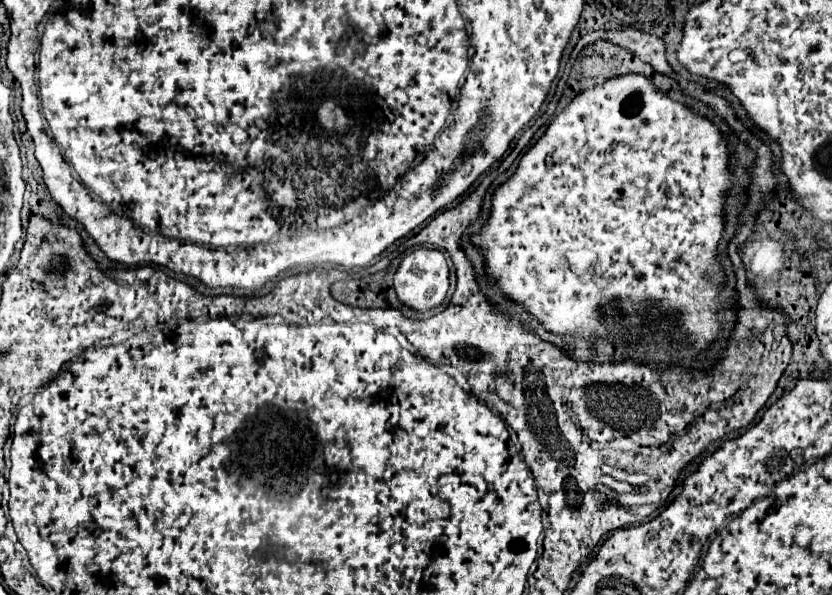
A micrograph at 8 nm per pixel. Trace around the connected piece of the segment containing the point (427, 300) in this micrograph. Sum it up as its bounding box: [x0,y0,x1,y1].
[393,248,449,314]

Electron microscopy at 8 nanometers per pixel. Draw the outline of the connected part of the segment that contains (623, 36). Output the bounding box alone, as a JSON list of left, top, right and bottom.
[571,30,675,78]

